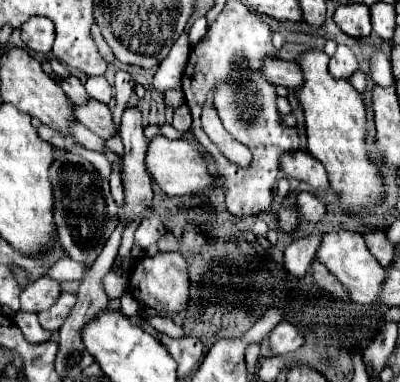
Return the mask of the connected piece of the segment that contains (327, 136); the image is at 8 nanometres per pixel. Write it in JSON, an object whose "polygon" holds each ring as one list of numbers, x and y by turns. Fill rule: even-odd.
{"polygon":[[307,49,299,53,297,65,303,73,303,85,293,89,303,115,307,131,307,151,319,159,329,175,329,183,341,197,345,211,369,209,377,197,383,195,377,169,369,163,365,151,365,105,361,95,345,79,335,79,327,71,327,55,321,49]]}

